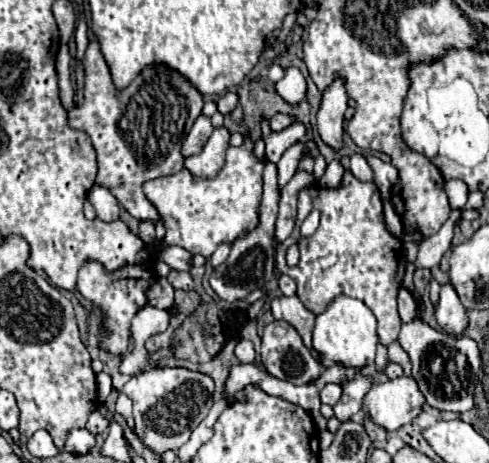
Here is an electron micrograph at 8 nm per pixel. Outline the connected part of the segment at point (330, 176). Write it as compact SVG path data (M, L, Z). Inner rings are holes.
M334 158L334 160L328 164L328 168L326 168L326 174L324 174L318 182L320 182L322 186L330 186L330 188L334 188L334 186L340 184L342 174L344 174L344 166L340 164L338 158Z

